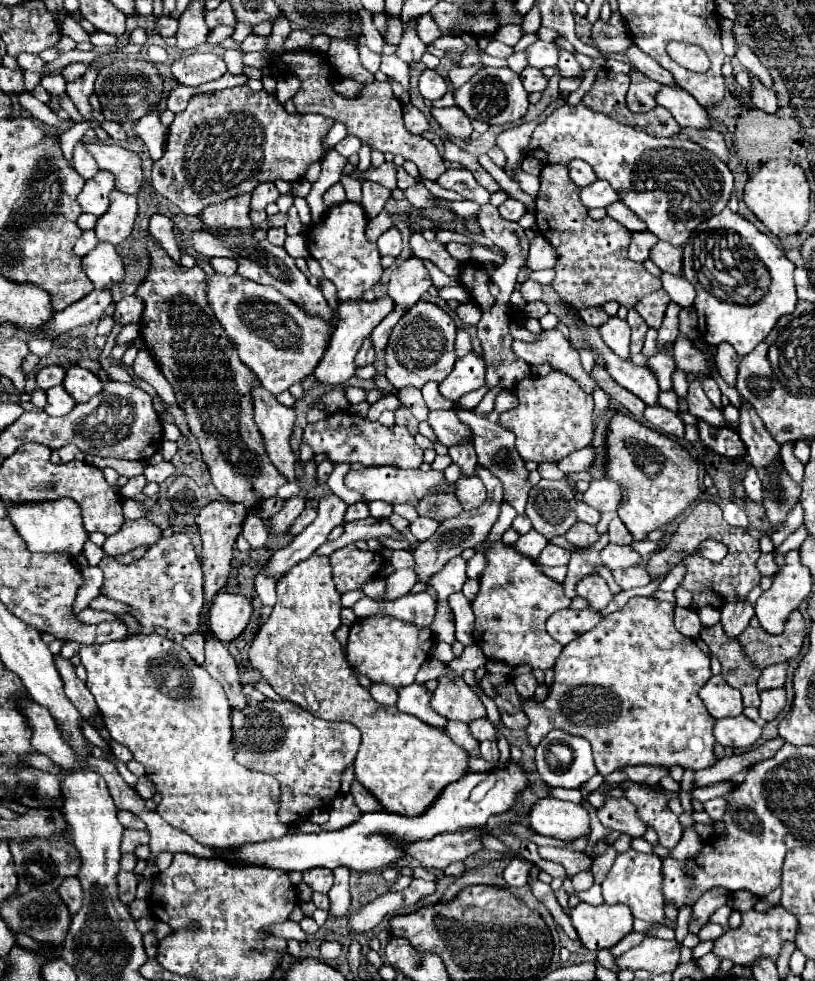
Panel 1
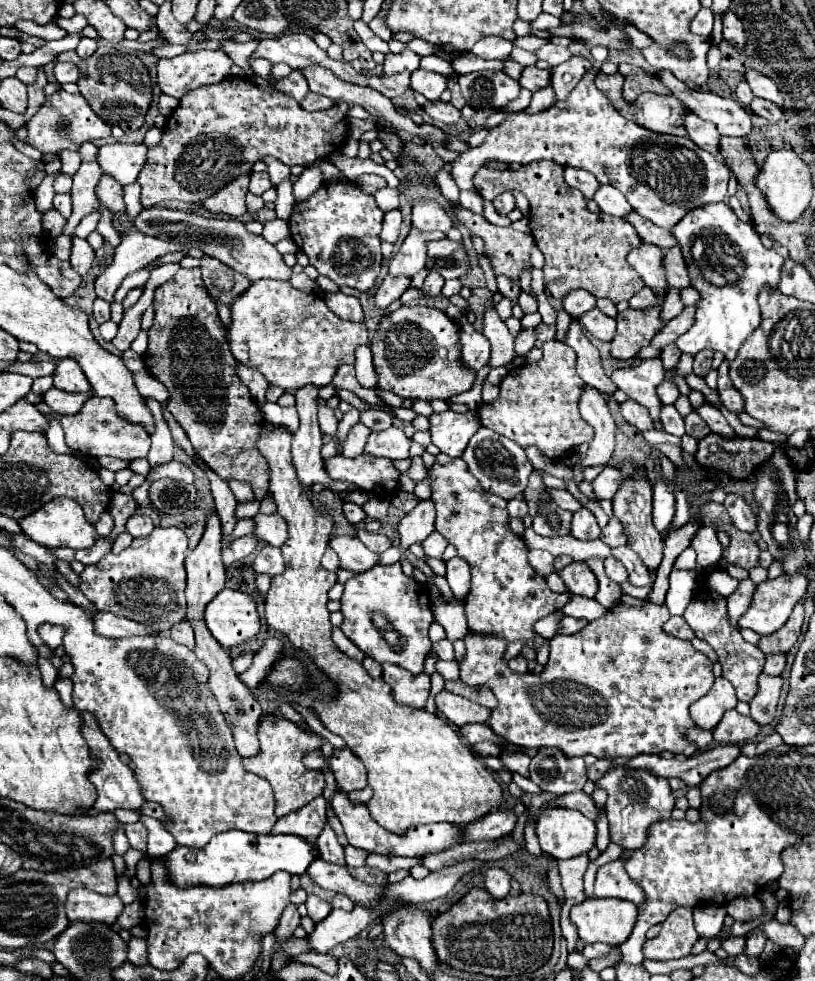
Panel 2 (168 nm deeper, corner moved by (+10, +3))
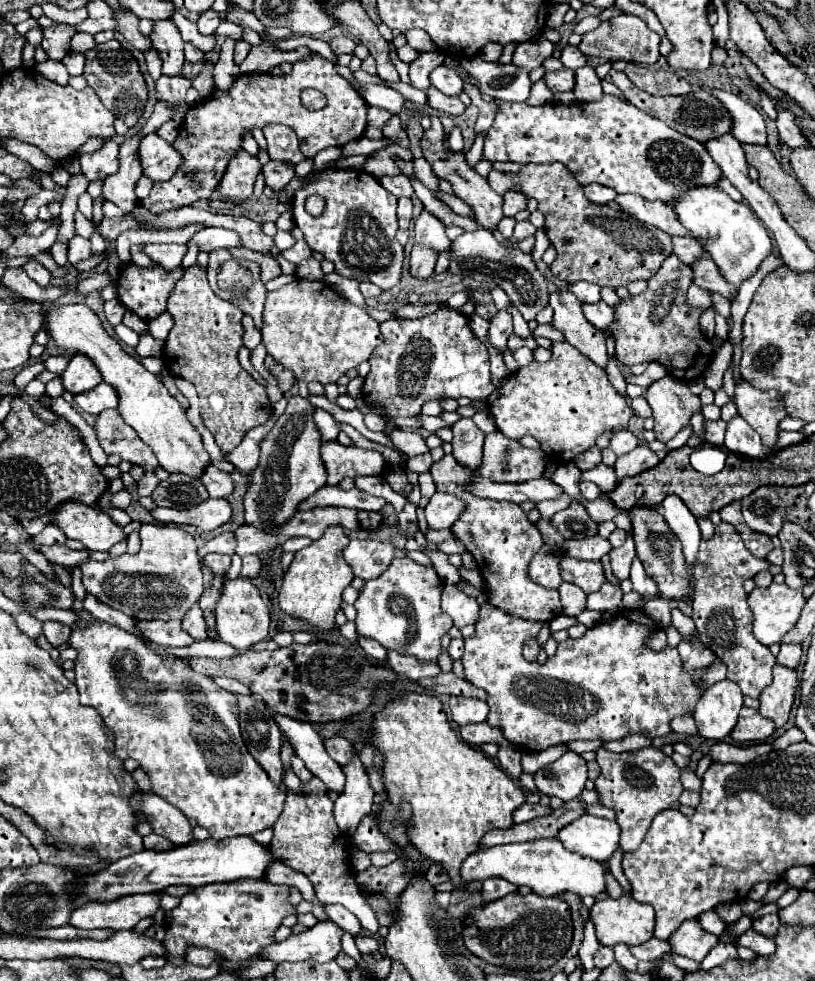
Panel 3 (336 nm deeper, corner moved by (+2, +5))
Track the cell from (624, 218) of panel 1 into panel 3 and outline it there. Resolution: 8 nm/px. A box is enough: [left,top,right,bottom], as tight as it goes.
[672,236,704,264]

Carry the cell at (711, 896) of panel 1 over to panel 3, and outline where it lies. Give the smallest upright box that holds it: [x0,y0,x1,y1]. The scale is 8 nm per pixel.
[668,920,718,962]

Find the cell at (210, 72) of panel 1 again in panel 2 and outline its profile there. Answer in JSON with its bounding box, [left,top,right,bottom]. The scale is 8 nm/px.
[158,50,232,98]

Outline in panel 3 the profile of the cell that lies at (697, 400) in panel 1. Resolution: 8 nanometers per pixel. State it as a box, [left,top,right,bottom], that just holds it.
[724,416,768,458]

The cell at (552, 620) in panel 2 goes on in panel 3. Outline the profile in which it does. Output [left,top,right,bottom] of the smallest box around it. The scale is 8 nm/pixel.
[462,604,708,752]

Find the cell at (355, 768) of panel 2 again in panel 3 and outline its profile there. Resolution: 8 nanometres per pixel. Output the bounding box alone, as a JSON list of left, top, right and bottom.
[326,736,356,766]

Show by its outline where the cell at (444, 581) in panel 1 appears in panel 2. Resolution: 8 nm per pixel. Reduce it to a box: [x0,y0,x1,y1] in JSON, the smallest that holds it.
[422,530,448,558]

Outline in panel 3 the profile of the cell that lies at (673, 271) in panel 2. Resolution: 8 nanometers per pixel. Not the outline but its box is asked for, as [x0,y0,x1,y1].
[692,256,734,300]

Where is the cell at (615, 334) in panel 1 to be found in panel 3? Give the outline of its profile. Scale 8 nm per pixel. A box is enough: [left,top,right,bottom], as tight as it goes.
[582,302,614,330]

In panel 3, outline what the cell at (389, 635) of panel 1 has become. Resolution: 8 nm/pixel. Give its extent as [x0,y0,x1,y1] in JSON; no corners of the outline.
[354,558,452,662]

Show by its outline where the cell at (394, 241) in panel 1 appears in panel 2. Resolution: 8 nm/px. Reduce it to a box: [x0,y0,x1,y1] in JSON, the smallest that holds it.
[380,210,402,244]

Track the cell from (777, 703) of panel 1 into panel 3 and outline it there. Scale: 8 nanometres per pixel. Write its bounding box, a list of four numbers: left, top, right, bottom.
[758,664,798,728]

